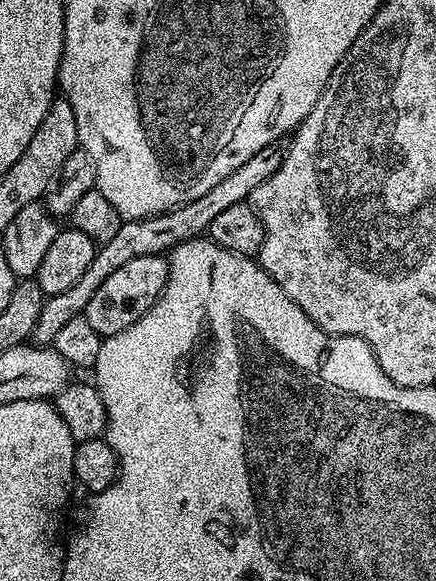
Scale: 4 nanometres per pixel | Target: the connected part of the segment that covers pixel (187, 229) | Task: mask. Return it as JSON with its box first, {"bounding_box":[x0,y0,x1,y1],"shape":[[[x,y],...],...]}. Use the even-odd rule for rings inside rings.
{"bounding_box":[31,144,285,346],"shape":[[[280,144],[262,148],[262,152],[250,156],[250,160],[246,160],[246,164],[242,164],[242,168],[234,168],[234,172],[230,172],[230,176],[226,176],[226,180],[214,184],[214,188],[210,188],[210,192],[198,196],[198,200],[190,200],[183,206],[174,206],[165,214],[152,214],[149,218],[129,218],[121,221],[118,233],[97,249],[94,260],[90,260],[90,268],[86,268],[86,272],[82,272],[82,280],[78,280],[78,284],[66,288],[66,292],[49,294],[45,297],[42,312],[38,312],[38,322],[34,324],[32,329],[31,341],[38,346],[49,345],[54,340],[54,336],[58,336],[58,331],[67,321],[83,315],[86,304],[90,304],[90,296],[94,296],[94,292],[98,292],[102,280],[106,280],[106,276],[113,274],[116,269],[122,268],[122,264],[127,264],[130,260],[138,260],[138,256],[167,255],[180,243],[201,237],[207,231],[208,225],[226,208],[231,208],[239,202],[248,202],[254,188],[258,188],[258,184],[270,180],[270,176],[278,170],[284,159],[284,152],[285,147]]]}

